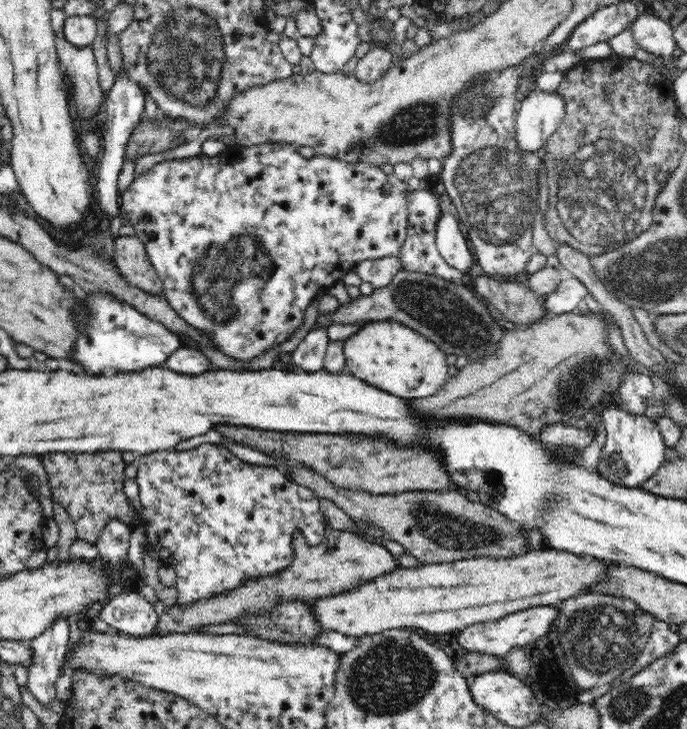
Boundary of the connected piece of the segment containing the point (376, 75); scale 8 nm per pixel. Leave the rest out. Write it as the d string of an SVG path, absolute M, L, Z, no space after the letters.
M376 43L372 45L363 58L358 59L354 75L360 82L374 83L382 78L386 71L390 70L391 66L392 55L388 48Z

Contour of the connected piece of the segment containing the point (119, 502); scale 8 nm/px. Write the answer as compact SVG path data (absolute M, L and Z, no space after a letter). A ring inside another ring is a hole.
M122 451L87 453L54 452L40 455L39 460L46 470L48 486L53 502L62 504L76 526L77 538L95 543L110 519L118 519L135 529L142 525L140 515L122 490L126 481L124 468L130 458Z

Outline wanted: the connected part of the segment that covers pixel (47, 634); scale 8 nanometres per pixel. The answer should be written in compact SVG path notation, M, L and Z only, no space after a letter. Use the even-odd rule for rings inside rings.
M68 618L54 620L29 645L33 653L27 687L44 708L50 708L50 702L56 700L54 682L62 674L60 664L65 658L70 634L67 620Z

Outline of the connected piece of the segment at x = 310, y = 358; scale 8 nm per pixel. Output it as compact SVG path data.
M312 328L299 343L298 348L292 352L291 366L298 368L299 372L323 370L329 341L328 328Z

